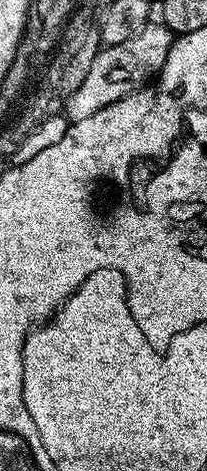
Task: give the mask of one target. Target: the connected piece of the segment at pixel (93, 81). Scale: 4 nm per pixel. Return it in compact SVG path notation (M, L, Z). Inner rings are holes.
M150 22L135 37L128 41L119 41L119 45L102 46L97 52L95 61L91 61L91 69L87 72L87 81L75 89L64 100L63 114L69 123L83 121L83 117L91 117L99 113L99 109L107 109L107 105L115 105L123 97L133 91L140 91L150 81L156 80L158 73L167 61L167 53L174 41L174 34L160 22Z

